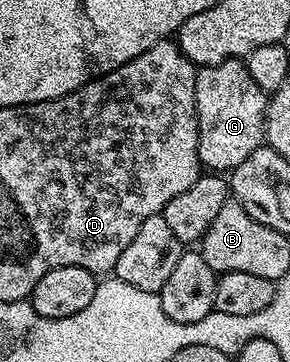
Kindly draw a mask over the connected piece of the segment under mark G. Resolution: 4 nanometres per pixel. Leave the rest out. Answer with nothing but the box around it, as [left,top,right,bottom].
[194,58,269,172]

